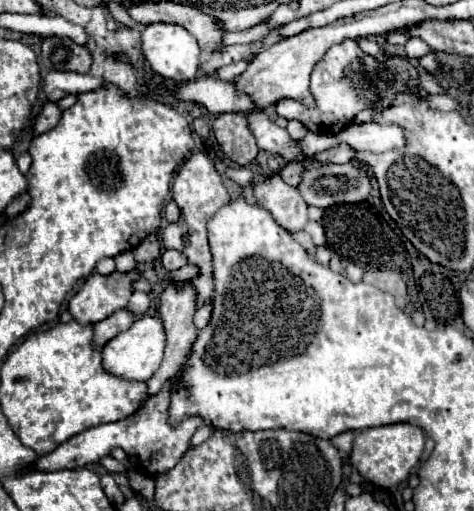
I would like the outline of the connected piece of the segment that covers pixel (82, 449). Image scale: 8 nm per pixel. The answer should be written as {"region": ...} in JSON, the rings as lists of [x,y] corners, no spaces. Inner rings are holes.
{"region":[[[170,380],[170,384],[166,384],[166,388],[158,396],[150,396],[136,414],[132,414],[124,420],[118,420],[118,422],[88,428],[88,430],[72,436],[64,444],[60,444],[56,450],[52,450],[44,456],[36,456],[36,460],[32,462],[32,468],[40,470],[40,472],[82,468],[86,464],[98,462],[102,456],[110,454],[110,450],[122,448],[130,458],[140,460],[140,470],[146,476],[158,476],[162,472],[168,472],[170,468],[176,466],[176,462],[188,450],[188,442],[190,442],[192,434],[204,424],[198,418],[190,418],[190,420],[184,420],[176,428],[168,426],[166,412],[168,412],[168,404],[170,404],[170,388],[172,388],[172,380]]]}

